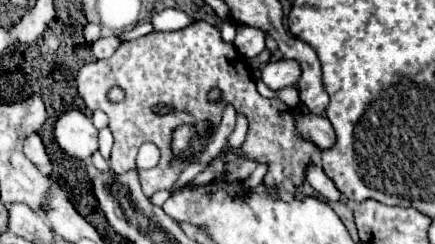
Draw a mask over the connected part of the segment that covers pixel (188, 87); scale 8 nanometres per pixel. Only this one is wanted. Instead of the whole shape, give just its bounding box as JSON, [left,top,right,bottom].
[76,20,316,198]

